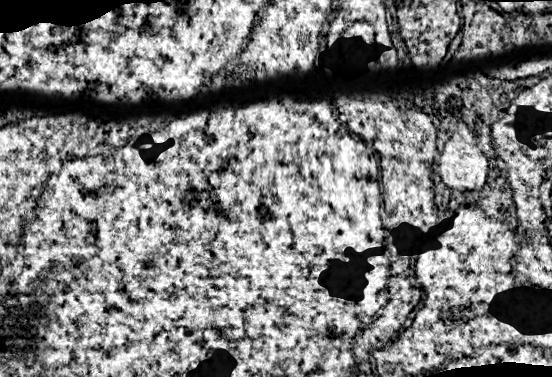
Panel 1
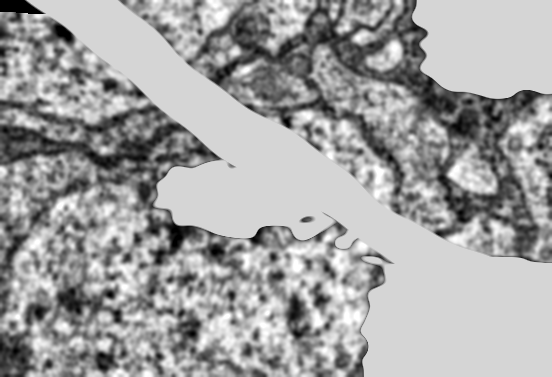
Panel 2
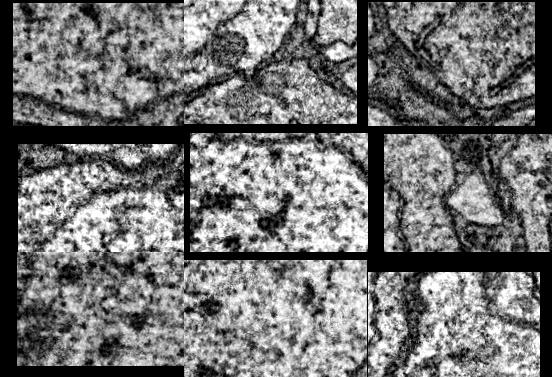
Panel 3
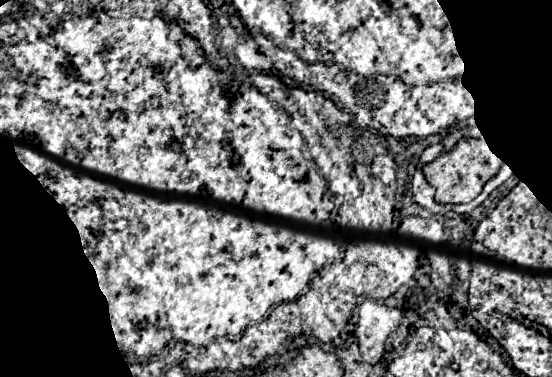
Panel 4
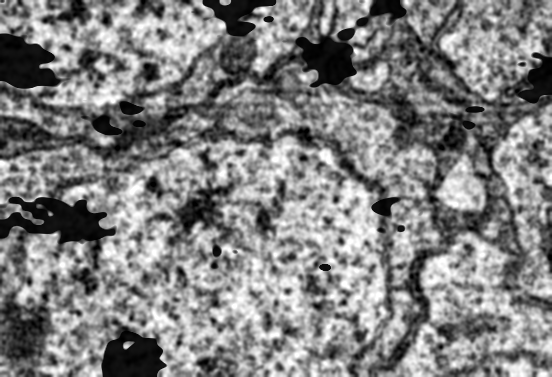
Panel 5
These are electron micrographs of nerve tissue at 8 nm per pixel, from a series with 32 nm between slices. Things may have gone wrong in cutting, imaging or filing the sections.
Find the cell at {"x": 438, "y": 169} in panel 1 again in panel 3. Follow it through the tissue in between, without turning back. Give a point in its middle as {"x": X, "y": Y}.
{"x": 475, "y": 200}

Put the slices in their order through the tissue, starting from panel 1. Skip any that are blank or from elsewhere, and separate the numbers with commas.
1, 5, 2, 3, 4

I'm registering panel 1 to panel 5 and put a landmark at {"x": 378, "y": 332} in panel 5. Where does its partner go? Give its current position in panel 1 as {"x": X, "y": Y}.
{"x": 377, "y": 316}

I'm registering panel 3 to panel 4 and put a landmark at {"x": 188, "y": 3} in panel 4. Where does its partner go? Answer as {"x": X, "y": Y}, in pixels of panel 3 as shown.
{"x": 84, "y": 173}

